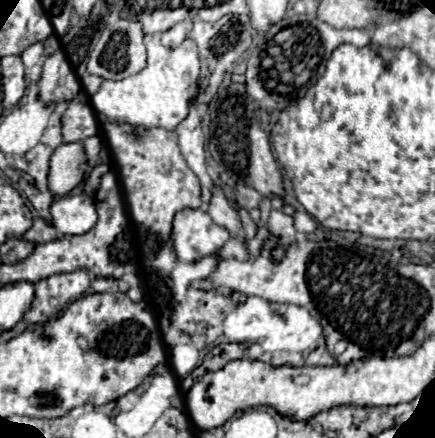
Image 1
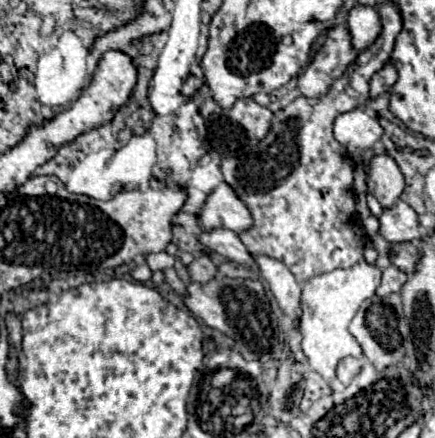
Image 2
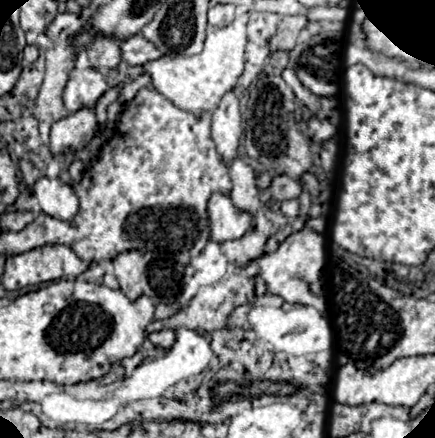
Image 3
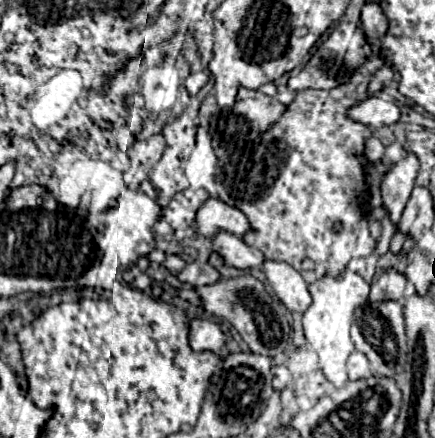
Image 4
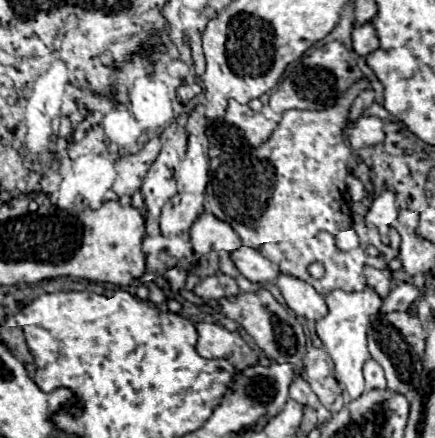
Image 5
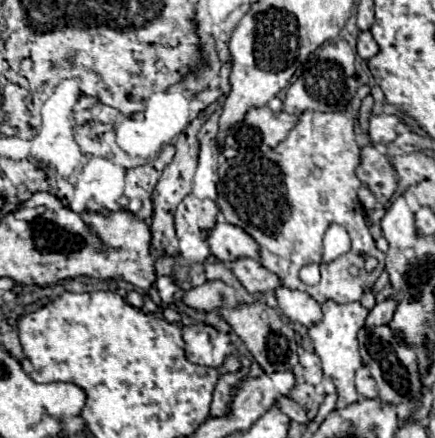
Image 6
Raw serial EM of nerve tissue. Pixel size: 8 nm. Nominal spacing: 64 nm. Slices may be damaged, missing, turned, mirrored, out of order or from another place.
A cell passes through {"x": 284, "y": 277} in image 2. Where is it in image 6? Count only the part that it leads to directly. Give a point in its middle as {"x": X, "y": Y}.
{"x": 303, "y": 308}

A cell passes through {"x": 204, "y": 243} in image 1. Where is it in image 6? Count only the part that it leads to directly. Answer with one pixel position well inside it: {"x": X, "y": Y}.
{"x": 228, "y": 244}

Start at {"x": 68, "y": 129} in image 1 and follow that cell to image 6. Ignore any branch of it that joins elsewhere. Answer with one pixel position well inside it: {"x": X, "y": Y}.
{"x": 427, "y": 223}

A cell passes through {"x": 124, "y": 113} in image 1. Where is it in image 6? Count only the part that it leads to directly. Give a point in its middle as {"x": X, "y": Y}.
{"x": 335, "y": 341}

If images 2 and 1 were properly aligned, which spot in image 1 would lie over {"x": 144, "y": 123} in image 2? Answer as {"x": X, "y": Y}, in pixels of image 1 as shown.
{"x": 217, "y": 348}

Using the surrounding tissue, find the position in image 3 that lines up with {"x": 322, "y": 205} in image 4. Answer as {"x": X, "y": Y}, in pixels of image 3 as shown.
{"x": 149, "y": 153}

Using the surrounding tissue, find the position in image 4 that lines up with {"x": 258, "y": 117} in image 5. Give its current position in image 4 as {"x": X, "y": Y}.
{"x": 271, "y": 103}

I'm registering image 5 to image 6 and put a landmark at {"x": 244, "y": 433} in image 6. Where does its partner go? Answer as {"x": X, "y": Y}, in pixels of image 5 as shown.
{"x": 259, "y": 426}

